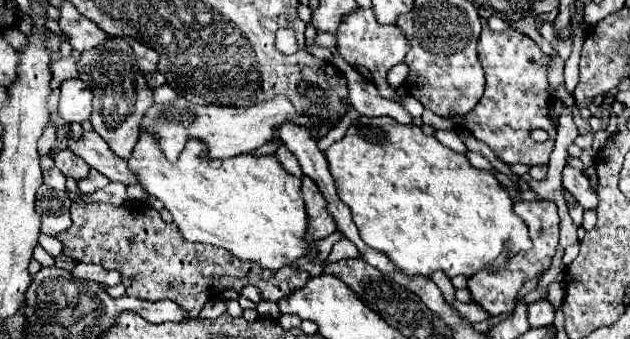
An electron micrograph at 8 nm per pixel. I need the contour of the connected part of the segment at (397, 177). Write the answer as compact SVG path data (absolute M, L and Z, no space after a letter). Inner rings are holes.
M364 117L350 123L346 135L332 143L326 151L330 173L336 181L338 197L352 211L360 237L388 257L410 275L430 277L442 269L448 277L472 277L478 269L488 267L498 253L510 243L510 251L530 249L526 223L512 211L512 199L498 179L470 165L464 153L444 147L436 137L426 137L414 123L398 123L392 117Z

